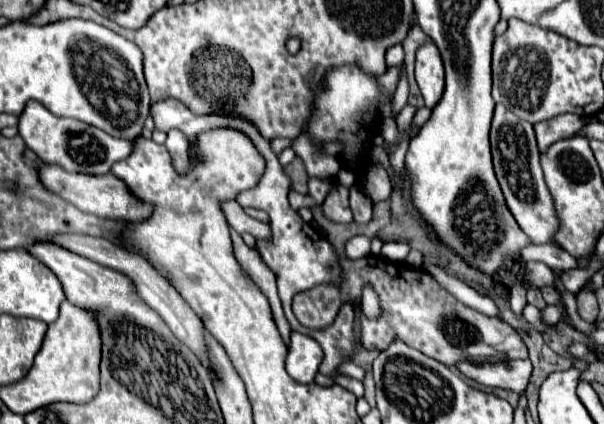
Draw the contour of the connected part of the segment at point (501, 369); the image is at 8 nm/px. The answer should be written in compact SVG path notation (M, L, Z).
M511 360L511 362L499 362L499 364L473 364L473 362L459 362L457 368L473 378L475 382L483 386L493 388L507 388L519 394L525 394L533 366L531 360Z

